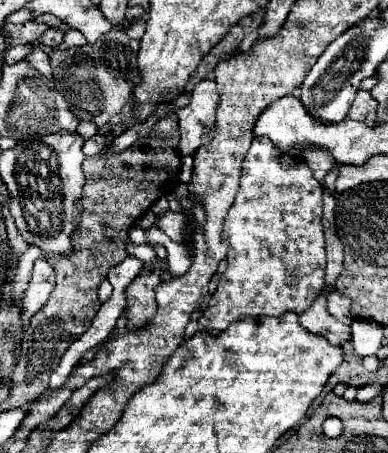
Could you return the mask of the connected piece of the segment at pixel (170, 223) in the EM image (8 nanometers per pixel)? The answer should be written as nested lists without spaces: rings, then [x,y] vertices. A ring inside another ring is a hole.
[[[170,209],[156,219],[156,227],[176,243],[182,243],[182,237],[186,237],[186,225],[190,225],[190,221],[186,221],[186,215],[172,213]]]

